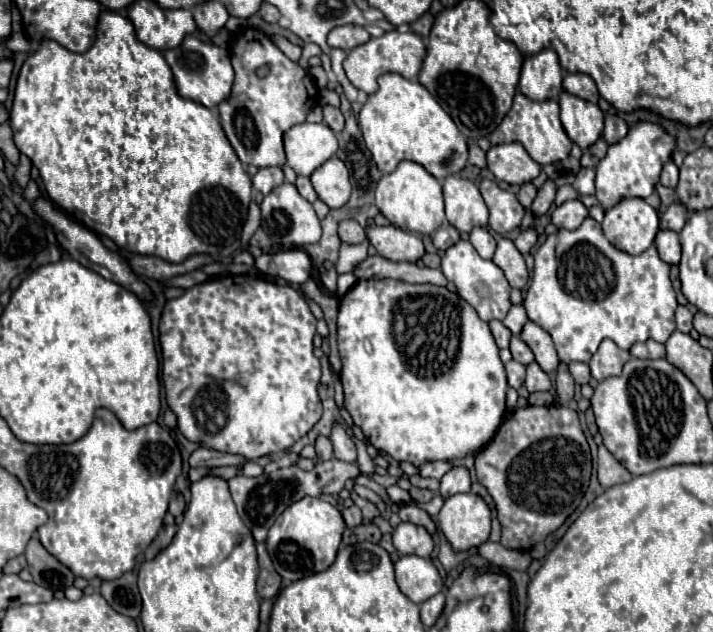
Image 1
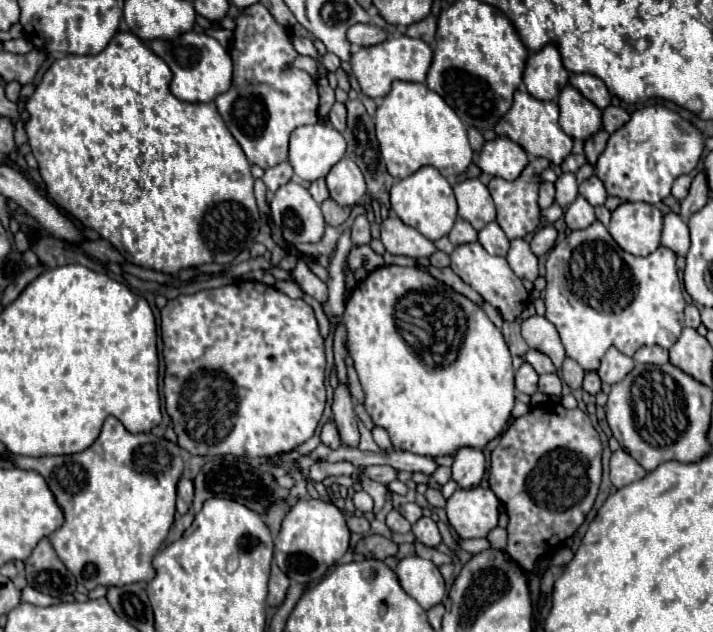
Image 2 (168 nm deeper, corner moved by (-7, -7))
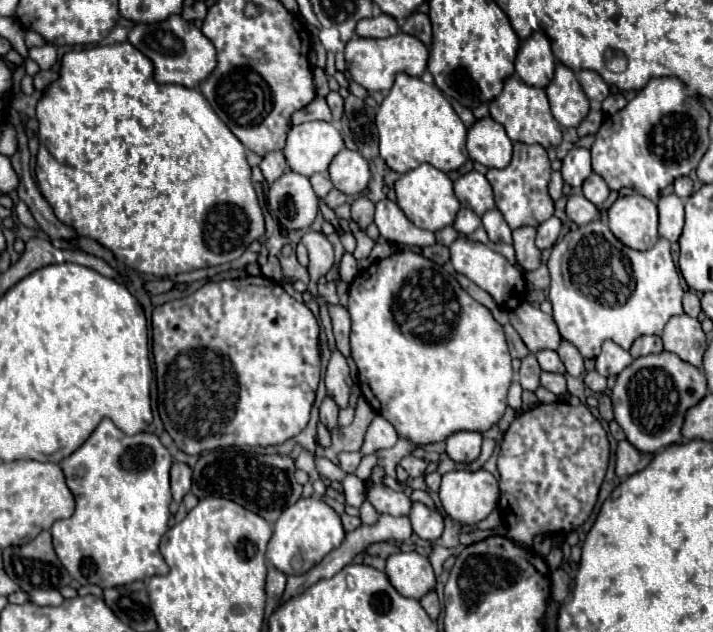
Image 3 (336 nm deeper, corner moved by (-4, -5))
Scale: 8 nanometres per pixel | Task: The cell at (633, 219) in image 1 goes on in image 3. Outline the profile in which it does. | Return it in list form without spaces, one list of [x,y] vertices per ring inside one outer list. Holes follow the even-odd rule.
[[[641,194],[621,196],[609,208],[609,228],[625,246],[649,250],[659,240],[657,204]]]

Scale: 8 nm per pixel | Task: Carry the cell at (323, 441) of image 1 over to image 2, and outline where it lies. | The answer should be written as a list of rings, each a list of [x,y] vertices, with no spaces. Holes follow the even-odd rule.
[[[326,422],[322,426],[322,444],[326,444],[332,450],[336,450],[340,446],[340,436],[338,436],[338,430],[332,422]]]

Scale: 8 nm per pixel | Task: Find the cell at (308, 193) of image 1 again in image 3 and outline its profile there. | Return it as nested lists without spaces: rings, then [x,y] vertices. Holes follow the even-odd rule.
[[[327,172],[313,174],[313,176],[311,176],[311,186],[313,186],[313,190],[315,190],[315,194],[317,194],[319,198],[325,198],[325,196],[329,194],[329,190],[333,188],[331,178],[329,178]]]

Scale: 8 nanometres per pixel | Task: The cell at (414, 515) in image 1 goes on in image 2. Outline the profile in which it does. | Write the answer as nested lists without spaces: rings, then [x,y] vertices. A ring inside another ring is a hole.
[[[404,504],[404,506],[400,508],[400,512],[404,514],[404,518],[406,518],[410,524],[414,524],[414,522],[418,522],[418,520],[422,518],[422,508],[420,508],[418,504]]]

